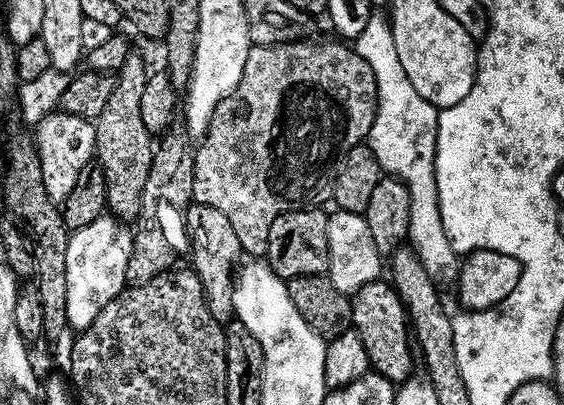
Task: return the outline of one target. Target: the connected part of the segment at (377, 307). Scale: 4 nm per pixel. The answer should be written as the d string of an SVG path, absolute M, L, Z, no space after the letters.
M381 278L374 282L366 282L366 286L362 286L357 292L351 293L350 299L352 301L352 328L362 338L362 346L366 346L366 354L368 355L368 363L375 371L384 375L387 380L393 382L403 382L413 375L412 372L412 352L414 356L414 348L410 343L410 321L408 313L404 311L404 303L400 300L399 294L396 289L392 287L387 279Z

